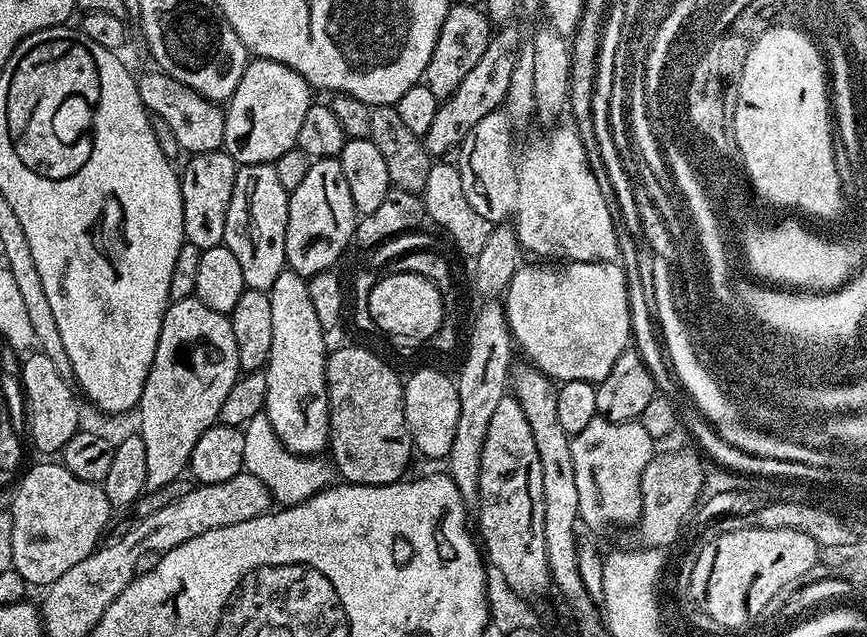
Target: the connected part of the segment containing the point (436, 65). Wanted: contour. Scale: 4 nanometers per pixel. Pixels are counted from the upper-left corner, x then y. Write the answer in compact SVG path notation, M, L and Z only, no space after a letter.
M453 3L451 10L446 14L446 22L442 22L438 42L434 42L434 54L430 54L430 62L426 66L422 82L439 101L447 100L462 82L462 78L466 78L466 74L478 62L478 58L486 54L488 41L494 35L493 25L487 15L477 5L476 8L472 4Z

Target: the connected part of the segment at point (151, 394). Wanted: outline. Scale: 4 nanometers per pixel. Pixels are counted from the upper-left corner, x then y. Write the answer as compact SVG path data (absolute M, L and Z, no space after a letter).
M195 295L171 301L138 405L138 433L146 446L146 489L161 488L185 475L194 442L217 423L222 402L240 375L231 319L210 310Z

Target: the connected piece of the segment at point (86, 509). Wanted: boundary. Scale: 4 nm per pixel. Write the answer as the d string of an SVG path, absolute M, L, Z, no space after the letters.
M59 462L36 464L26 472L19 477L20 485L10 505L14 546L12 567L22 574L25 585L47 586L96 551L114 509L100 484L74 478L74 474Z

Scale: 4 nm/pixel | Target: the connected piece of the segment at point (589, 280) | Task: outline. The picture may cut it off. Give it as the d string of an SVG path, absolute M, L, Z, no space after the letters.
M564 262L552 267L556 268L539 268L536 264L525 263L512 275L512 281L506 289L508 300L505 299L503 305L515 347L519 351L521 348L536 369L551 376L553 381L599 382L610 374L610 366L618 362L618 354L628 349L633 339L625 271L616 262Z

